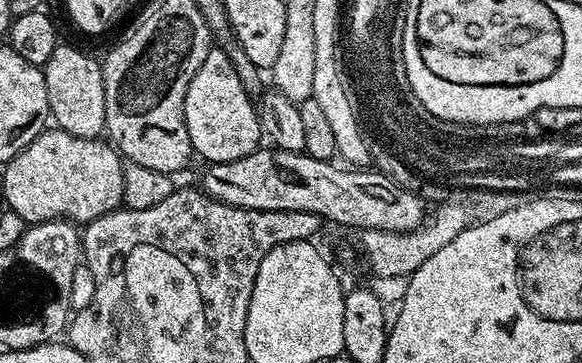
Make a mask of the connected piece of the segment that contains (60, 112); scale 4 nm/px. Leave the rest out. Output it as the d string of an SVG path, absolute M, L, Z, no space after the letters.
M58 45L45 63L47 101L52 122L60 130L84 139L98 138L105 131L105 94L101 63L77 47Z

